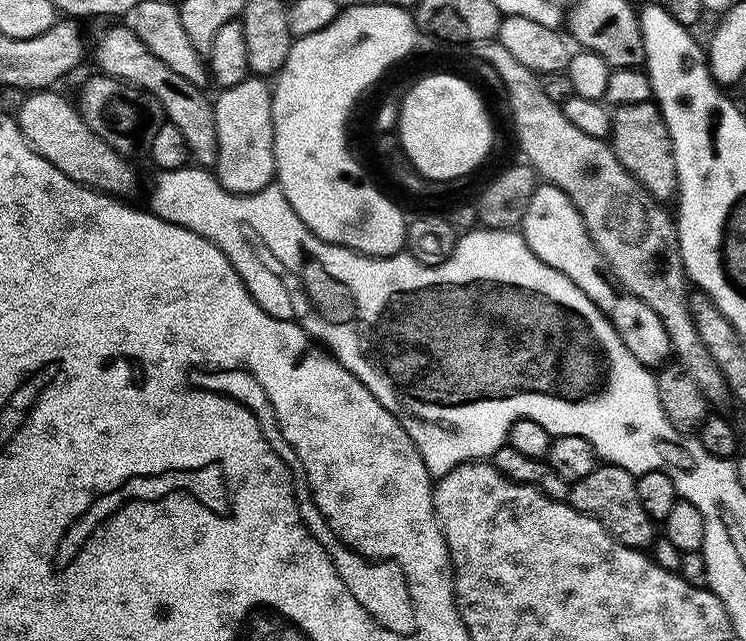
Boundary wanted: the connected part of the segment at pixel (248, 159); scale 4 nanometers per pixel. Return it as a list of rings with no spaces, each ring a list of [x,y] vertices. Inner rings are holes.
[[[252,74],[238,82],[238,86],[223,89],[219,95],[214,100],[218,126],[218,158],[214,175],[227,192],[236,196],[254,194],[276,180],[276,151],[272,149],[272,88],[267,79]]]

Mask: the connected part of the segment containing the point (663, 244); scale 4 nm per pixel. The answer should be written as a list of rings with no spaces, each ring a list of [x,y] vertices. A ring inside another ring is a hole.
[[[485,42],[475,45],[474,52],[488,60],[508,95],[516,136],[524,151],[523,159],[547,183],[568,195],[572,205],[580,211],[594,246],[602,258],[606,258],[618,282],[658,314],[662,326],[666,326],[666,338],[670,338],[675,363],[694,378],[709,405],[729,403],[726,378],[722,378],[718,362],[710,358],[702,338],[698,338],[698,326],[694,326],[694,318],[688,309],[690,284],[684,274],[684,263],[680,261],[680,240],[676,237],[673,213],[668,213],[664,209],[667,207],[652,197],[624,168],[608,140],[590,138],[590,134],[582,134],[578,126],[573,126],[566,119],[563,107],[546,98],[546,90],[542,90],[537,73],[526,70],[522,62],[506,51],[506,46]]]

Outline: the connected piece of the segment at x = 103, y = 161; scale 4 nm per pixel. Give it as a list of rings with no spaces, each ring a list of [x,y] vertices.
[[[36,90],[25,95],[19,103],[18,123],[21,134],[38,155],[46,157],[74,182],[87,184],[97,192],[117,198],[127,197],[127,192],[135,190],[136,172],[128,165],[131,163],[119,156],[109,144],[102,142],[102,138],[98,138],[90,126],[86,126],[77,105],[59,96],[56,90]]]

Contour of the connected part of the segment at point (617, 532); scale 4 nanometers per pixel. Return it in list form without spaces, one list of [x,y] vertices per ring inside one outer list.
[[[601,463],[593,472],[586,474],[586,478],[571,484],[567,503],[574,510],[592,516],[614,539],[631,548],[647,549],[647,544],[658,536],[657,525],[650,518],[650,514],[646,514],[642,501],[638,499],[636,476],[617,464]]]

